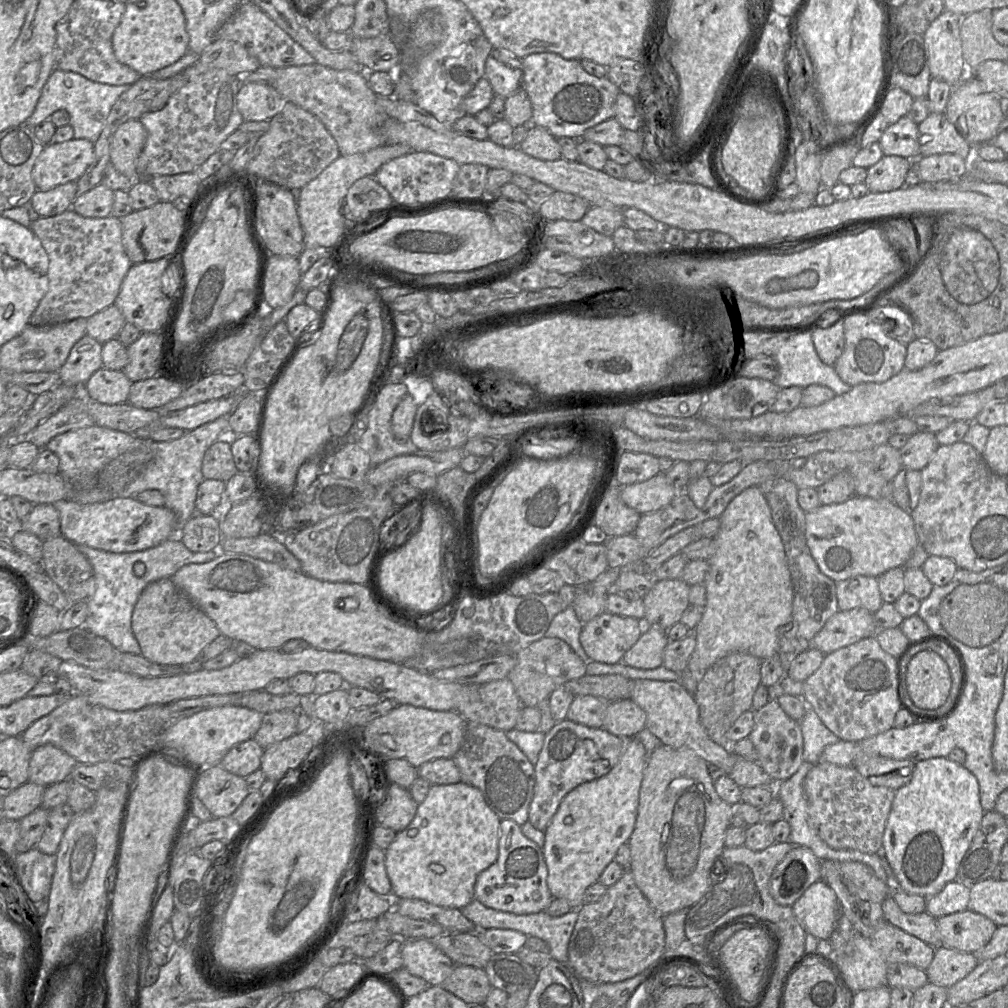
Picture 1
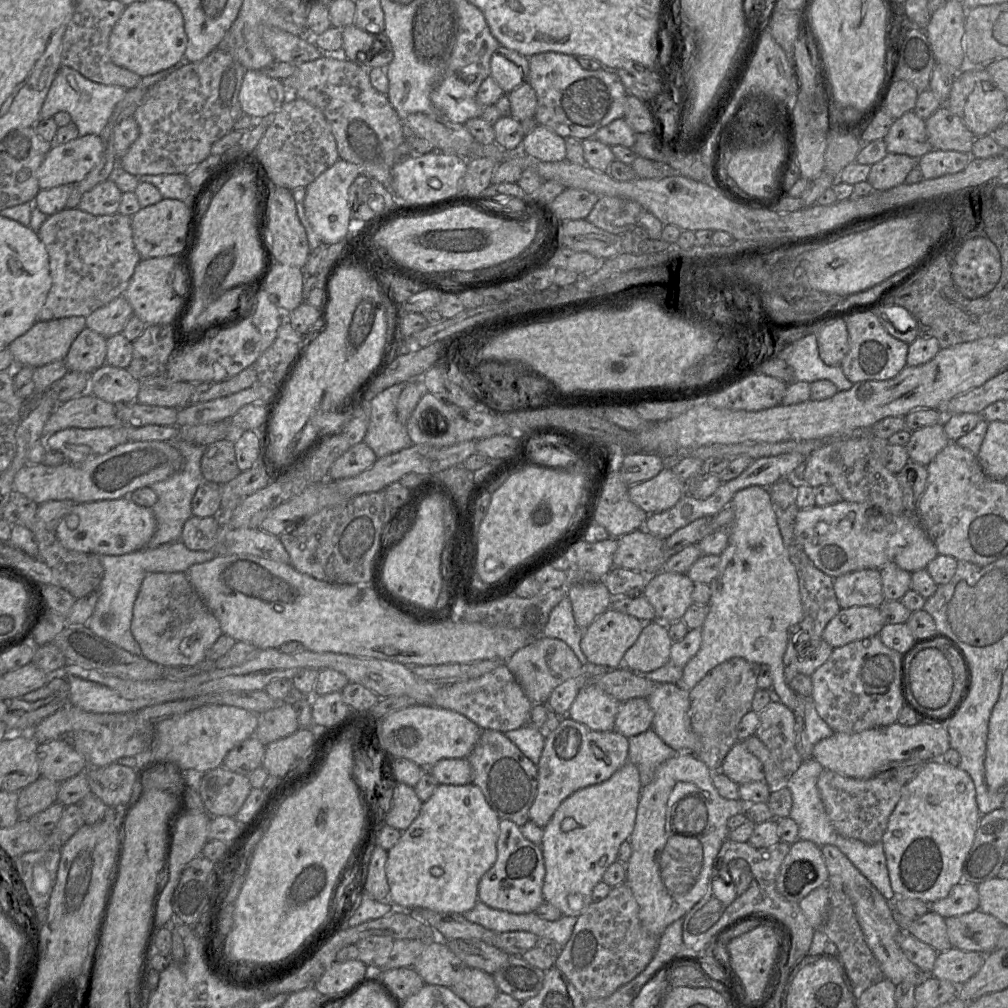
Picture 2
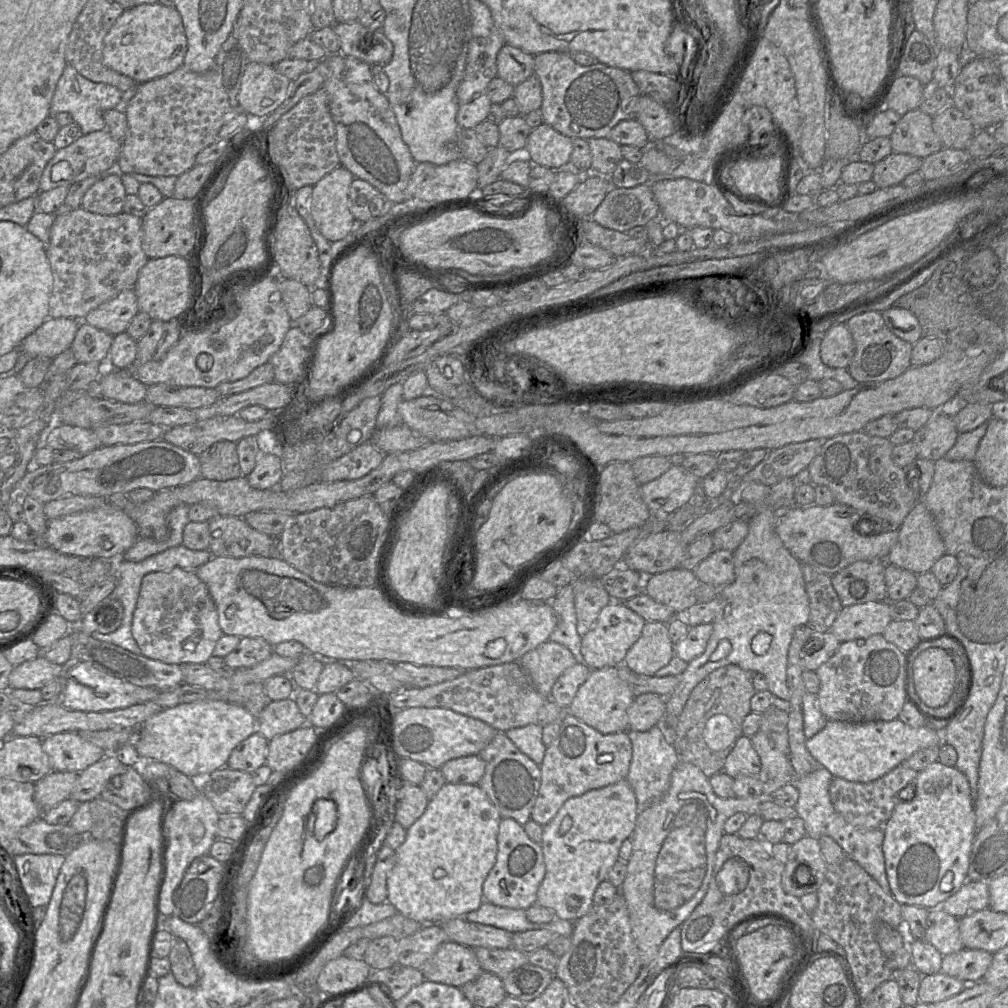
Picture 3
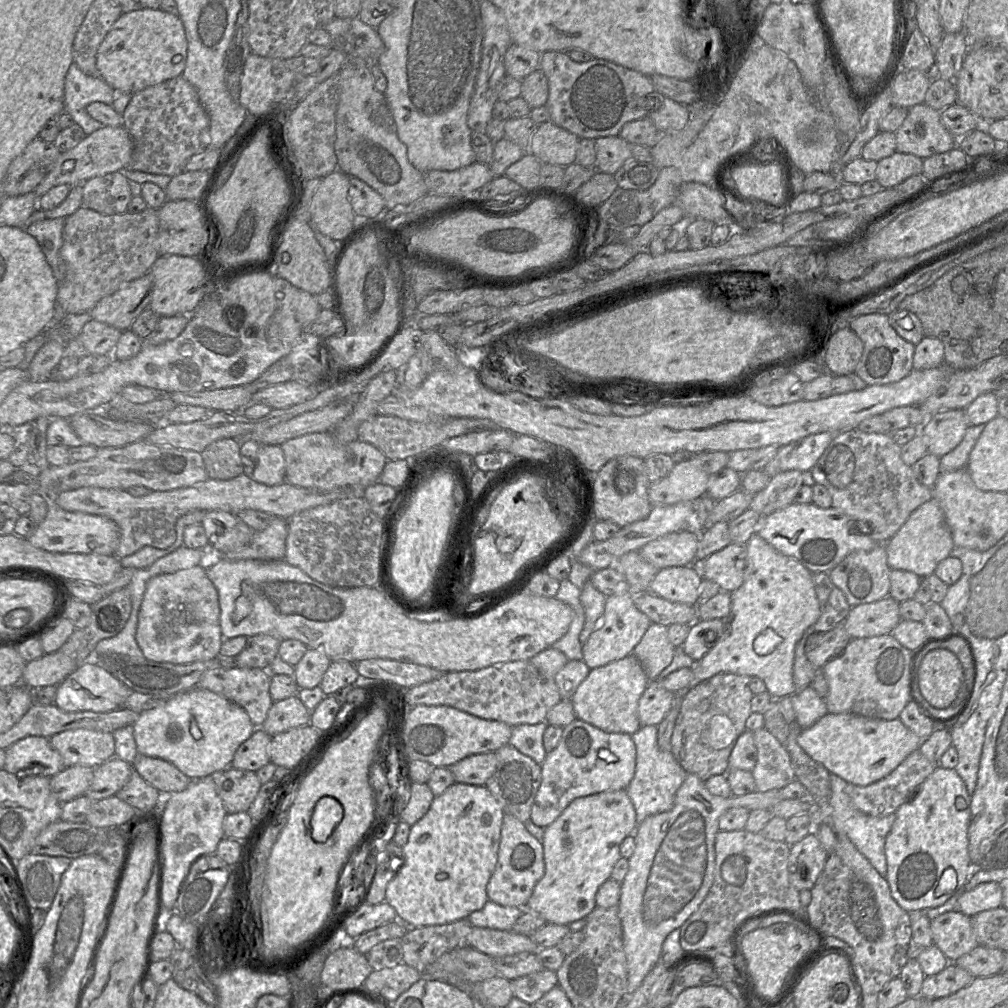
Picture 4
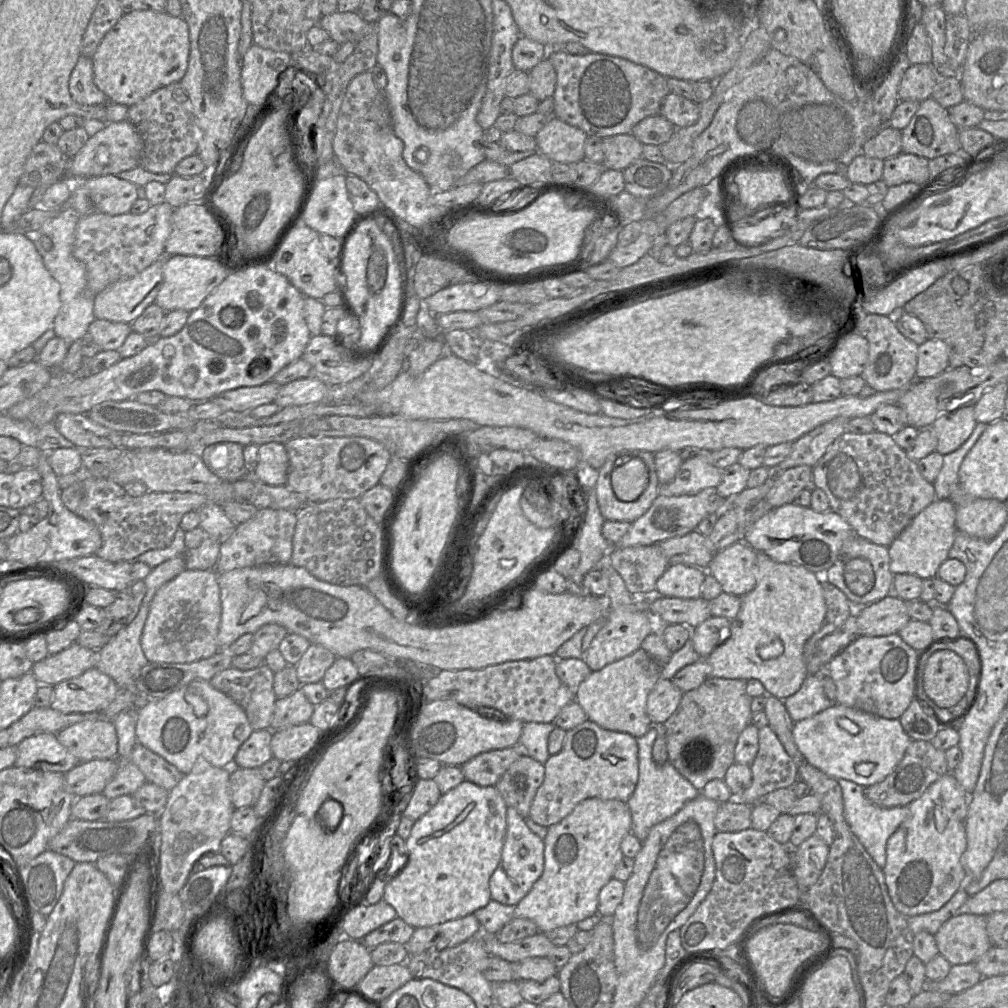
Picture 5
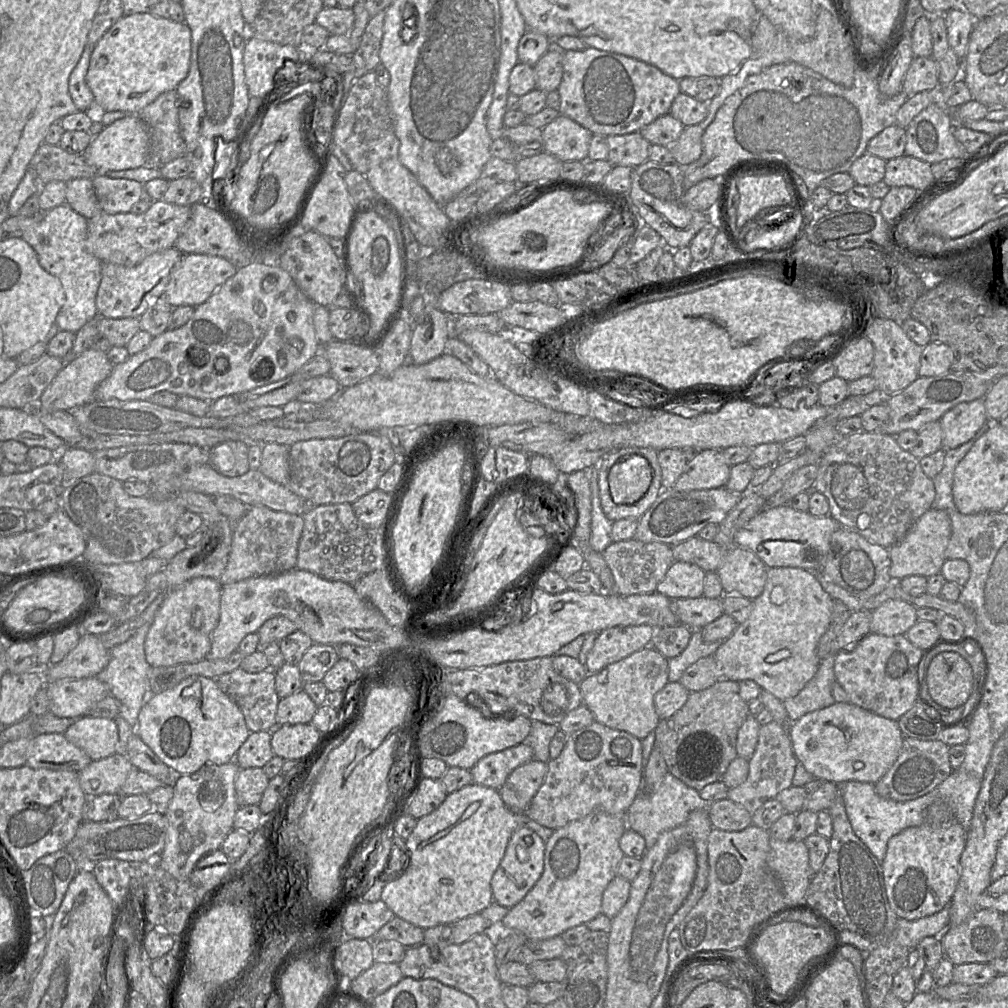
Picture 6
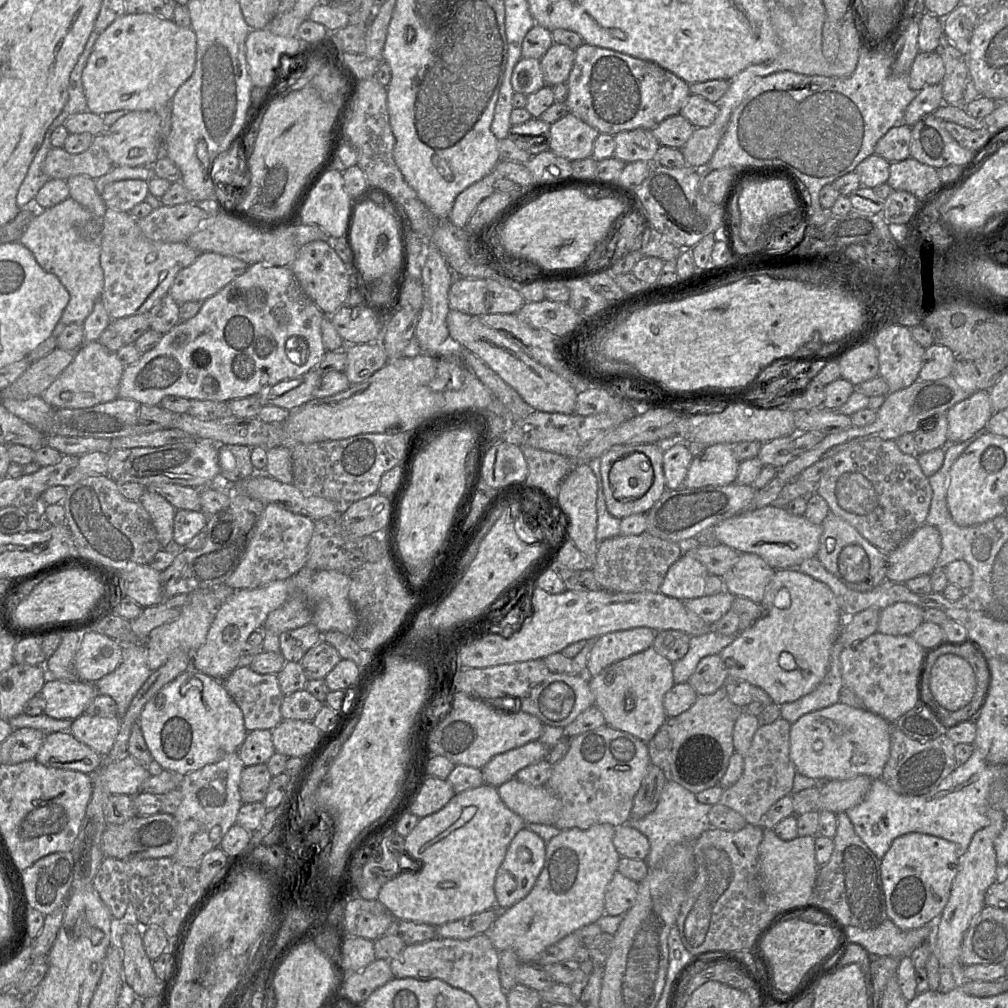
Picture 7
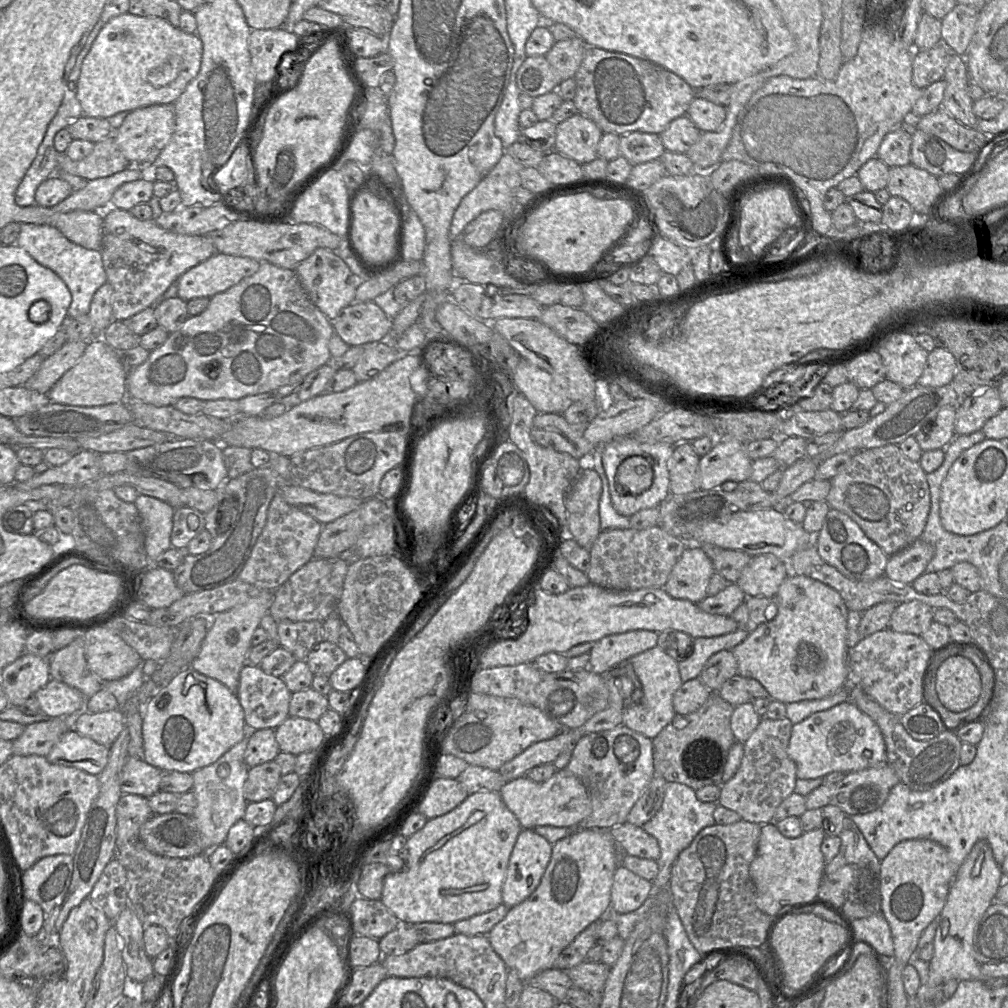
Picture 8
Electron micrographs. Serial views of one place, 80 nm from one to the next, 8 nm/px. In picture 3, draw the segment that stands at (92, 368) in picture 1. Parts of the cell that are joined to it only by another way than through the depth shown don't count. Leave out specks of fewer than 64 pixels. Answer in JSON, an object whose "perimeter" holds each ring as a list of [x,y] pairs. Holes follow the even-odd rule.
{"perimeter":[[[84,322],[79,328],[71,345],[77,363],[98,362],[108,364],[113,335]]]}

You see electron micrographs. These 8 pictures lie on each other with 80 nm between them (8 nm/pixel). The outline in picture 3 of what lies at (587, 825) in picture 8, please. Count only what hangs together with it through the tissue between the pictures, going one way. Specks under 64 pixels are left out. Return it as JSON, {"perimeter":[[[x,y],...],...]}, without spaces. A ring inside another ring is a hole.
{"perimeter":[[[565,714],[554,741],[546,748],[540,766],[541,783],[531,820],[545,826],[570,798],[626,779],[632,759],[628,732],[602,734],[571,714]]]}

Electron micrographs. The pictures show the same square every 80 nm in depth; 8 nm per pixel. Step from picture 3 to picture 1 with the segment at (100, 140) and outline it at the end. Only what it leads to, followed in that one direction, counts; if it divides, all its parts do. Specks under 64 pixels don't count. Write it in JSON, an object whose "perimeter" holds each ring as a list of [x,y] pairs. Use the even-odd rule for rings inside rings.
{"perimeter":[[[72,138],[62,143],[49,143],[37,157],[32,179],[39,191],[48,191],[68,182],[76,182],[94,159],[94,143],[87,139]]]}

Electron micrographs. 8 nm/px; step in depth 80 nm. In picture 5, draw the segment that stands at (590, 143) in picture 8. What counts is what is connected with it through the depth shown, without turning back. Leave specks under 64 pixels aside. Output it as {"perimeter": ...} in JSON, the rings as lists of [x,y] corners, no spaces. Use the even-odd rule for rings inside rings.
{"perimeter":[[[552,118],[536,135],[538,152],[552,162],[577,163],[585,158],[588,135],[562,120]]]}

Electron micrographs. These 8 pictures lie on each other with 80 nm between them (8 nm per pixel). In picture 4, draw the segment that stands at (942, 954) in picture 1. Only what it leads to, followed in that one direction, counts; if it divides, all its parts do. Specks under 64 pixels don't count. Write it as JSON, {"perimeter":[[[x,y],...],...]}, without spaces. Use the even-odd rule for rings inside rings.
{"perimeter":[[[977,946],[950,963],[967,970],[974,977],[987,977],[1002,971],[1004,959],[1005,952],[1000,949]]]}

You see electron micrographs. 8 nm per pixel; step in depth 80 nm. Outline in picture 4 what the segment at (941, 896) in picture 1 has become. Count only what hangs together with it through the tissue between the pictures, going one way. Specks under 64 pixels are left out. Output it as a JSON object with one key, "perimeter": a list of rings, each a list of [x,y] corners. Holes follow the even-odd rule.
{"perimeter":[[[998,882],[981,883],[960,894],[955,911],[972,917],[980,912],[1001,907],[1002,897],[1002,888]]]}

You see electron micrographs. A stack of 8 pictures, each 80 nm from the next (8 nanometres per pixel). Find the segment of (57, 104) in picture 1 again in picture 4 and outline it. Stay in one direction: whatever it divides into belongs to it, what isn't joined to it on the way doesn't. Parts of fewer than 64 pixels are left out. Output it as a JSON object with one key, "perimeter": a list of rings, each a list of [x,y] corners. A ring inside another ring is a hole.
{"perimeter":[[[74,62],[64,80],[64,111],[70,114],[87,135],[104,125],[93,119],[86,111],[92,102],[113,103],[118,93],[101,77],[86,75]]]}

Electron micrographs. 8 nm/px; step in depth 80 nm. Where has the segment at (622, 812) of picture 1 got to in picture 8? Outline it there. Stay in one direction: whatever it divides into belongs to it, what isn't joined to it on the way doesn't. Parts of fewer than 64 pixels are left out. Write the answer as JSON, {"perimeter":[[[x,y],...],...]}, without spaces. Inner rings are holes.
{"perimeter":[[[578,829],[553,844],[551,860],[539,886],[528,899],[510,908],[505,918],[488,934],[491,946],[507,969],[513,969],[524,983],[529,983],[540,972],[553,968],[561,952],[582,931],[608,915],[614,874],[619,864],[619,849],[607,831]]]}

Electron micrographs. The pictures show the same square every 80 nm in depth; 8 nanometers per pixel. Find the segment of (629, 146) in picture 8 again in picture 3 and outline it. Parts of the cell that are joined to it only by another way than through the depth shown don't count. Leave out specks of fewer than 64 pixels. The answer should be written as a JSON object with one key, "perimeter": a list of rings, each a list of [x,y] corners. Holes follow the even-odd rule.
{"perimeter":[[[609,138],[586,139],[589,143],[592,165],[591,172],[611,179],[617,164],[624,159],[621,146]]]}

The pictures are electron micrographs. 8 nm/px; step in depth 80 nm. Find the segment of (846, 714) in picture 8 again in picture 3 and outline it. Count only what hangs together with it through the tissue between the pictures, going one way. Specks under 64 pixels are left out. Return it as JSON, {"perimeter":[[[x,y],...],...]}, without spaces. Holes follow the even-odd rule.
{"perimeter":[[[897,718],[864,723],[828,720],[821,731],[806,739],[805,745],[812,757],[833,777],[867,783],[889,773],[917,751],[942,743],[941,732],[927,726],[913,728]]]}

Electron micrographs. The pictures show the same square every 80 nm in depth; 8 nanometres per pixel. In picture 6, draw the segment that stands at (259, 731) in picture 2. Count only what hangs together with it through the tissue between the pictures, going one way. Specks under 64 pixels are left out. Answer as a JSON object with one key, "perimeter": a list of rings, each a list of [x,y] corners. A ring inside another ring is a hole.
{"perimeter":[[[301,689],[279,700],[276,713],[277,726],[310,723],[317,709],[318,706],[310,696]]]}

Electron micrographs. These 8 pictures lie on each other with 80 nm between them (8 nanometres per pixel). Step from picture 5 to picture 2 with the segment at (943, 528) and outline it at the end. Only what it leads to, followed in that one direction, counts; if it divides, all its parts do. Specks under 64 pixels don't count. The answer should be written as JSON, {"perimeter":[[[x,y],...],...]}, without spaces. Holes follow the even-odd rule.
{"perimeter":[[[908,515],[904,522],[903,535],[906,546],[895,555],[893,562],[910,573],[925,569],[929,562],[937,557],[938,551],[915,515]]]}

